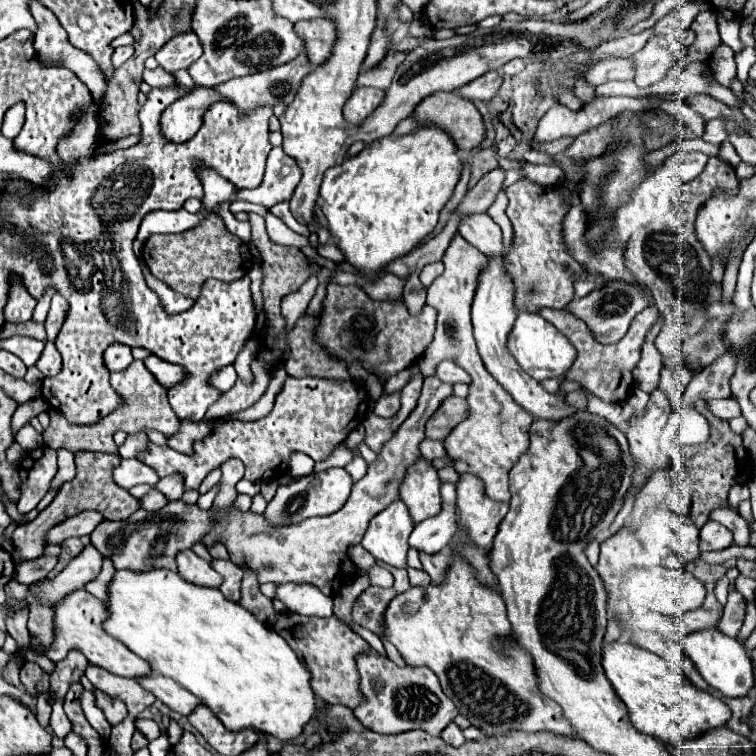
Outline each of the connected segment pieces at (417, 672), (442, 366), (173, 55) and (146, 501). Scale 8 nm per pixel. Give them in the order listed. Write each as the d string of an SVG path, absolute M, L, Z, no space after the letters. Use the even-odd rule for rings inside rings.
M370 650L368 654L358 654L356 664L366 704L360 704L354 714L366 728L380 734L400 734L406 730L422 728L438 736L458 716L454 702L450 702L442 692L438 676L430 668L400 668L392 660L388 660L388 656L380 656L374 650Z
M440 362L434 376L440 378L442 382L450 382L450 384L456 384L456 382L468 384L470 382L470 376L458 364L452 364L452 362Z
M186 32L182 36L176 36L174 40L170 40L170 44L164 44L156 52L158 64L168 72L186 70L200 56L202 56L202 44L194 32Z
M152 490L150 494L146 494L142 498L142 508L144 510L150 510L150 512L156 512L156 510L164 508L166 504L168 504L168 498L160 490Z

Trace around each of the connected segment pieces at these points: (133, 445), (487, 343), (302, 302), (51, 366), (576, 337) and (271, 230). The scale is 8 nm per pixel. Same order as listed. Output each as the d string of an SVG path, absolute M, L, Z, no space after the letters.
M145 432L128 434L125 442L118 448L120 456L124 459L134 458L147 448L149 439Z
M506 254L500 256L488 256L486 266L482 266L478 284L476 284L476 294L472 302L472 324L474 324L474 336L478 344L478 352L484 360L484 366L488 372L502 384L506 392L512 394L512 398L528 410L536 418L546 418L546 420L560 420L562 416L570 416L576 412L576 408L570 408L564 404L562 396L546 392L534 378L526 376L518 364L514 364L514 358L506 352L506 336L510 334L510 328L514 326L518 312L514 306L514 280L510 272L506 270Z
M312 274L300 287L300 290L290 293L282 299L281 313L285 319L287 329L293 328L297 320L305 313L318 284L316 275Z
M46 342L46 348L44 348L40 360L36 362L36 368L44 376L54 376L54 374L60 372L60 368L62 368L62 356L58 354L58 348L54 346L54 342Z
M648 306L644 308L630 324L626 336L616 342L616 344L600 344L594 334L590 332L590 328L576 318L574 314L570 314L568 310L552 310L552 308L540 308L540 316L546 318L550 324L554 324L576 348L576 360L570 366L570 370L566 370L566 374L562 376L564 380L572 380L578 382L582 388L594 392L598 398L602 398L608 404L618 404L624 402L630 394L630 390L634 388L634 376L632 370L636 368L636 364L640 362L640 352L642 352L642 344L644 338L648 334L648 330L654 326L654 322L658 320L658 308L656 306Z
M270 212L266 214L266 230L268 230L270 240L276 244L286 244L286 246L296 246L296 248L304 248L310 244L310 240L306 236L292 232L280 218L276 218Z

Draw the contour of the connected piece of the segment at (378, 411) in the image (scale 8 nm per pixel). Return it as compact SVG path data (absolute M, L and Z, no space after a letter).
M400 392L382 396L382 398L378 398L378 400L374 402L374 406L372 406L372 412L374 412L376 416L394 416L398 410L400 410Z

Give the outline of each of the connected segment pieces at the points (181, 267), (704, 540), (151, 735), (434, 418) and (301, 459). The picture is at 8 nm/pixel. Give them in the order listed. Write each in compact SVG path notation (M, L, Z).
M212 212L192 230L178 234L152 234L142 246L142 260L150 272L176 294L196 298L206 278L218 278L222 282L242 278L246 274L246 264L250 264L250 250L238 236L228 232L224 220Z
M708 520L702 526L702 538L700 538L700 550L722 550L732 544L732 532L724 528L720 522Z
M138 720L138 730L142 732L142 734L146 734L146 738L148 740L154 740L154 738L158 738L162 732L160 732L160 728L158 728L158 724L154 722L154 720Z
M448 396L426 422L426 430L424 430L426 438L432 438L432 440L446 438L446 432L450 432L450 428L454 428L454 424L458 424L462 416L466 416L464 398Z
M296 452L290 456L290 476L304 476L314 472L314 460L310 456L304 456L302 452Z

